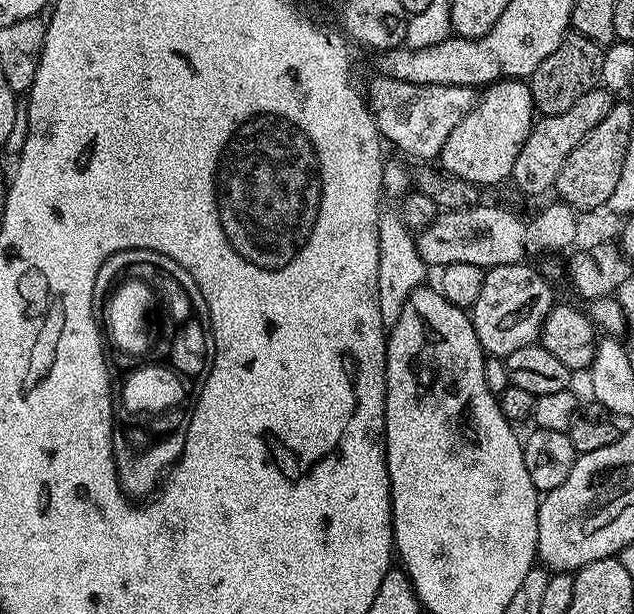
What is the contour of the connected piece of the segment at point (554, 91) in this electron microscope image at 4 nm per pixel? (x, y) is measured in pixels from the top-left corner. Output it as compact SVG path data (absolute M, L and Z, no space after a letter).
M568 33L565 39L535 68L535 72L527 79L527 85L536 113L541 116L551 114L562 114L583 96L583 92L594 89L600 83L601 69L603 68L603 50L602 47L596 46L587 36L582 34Z

